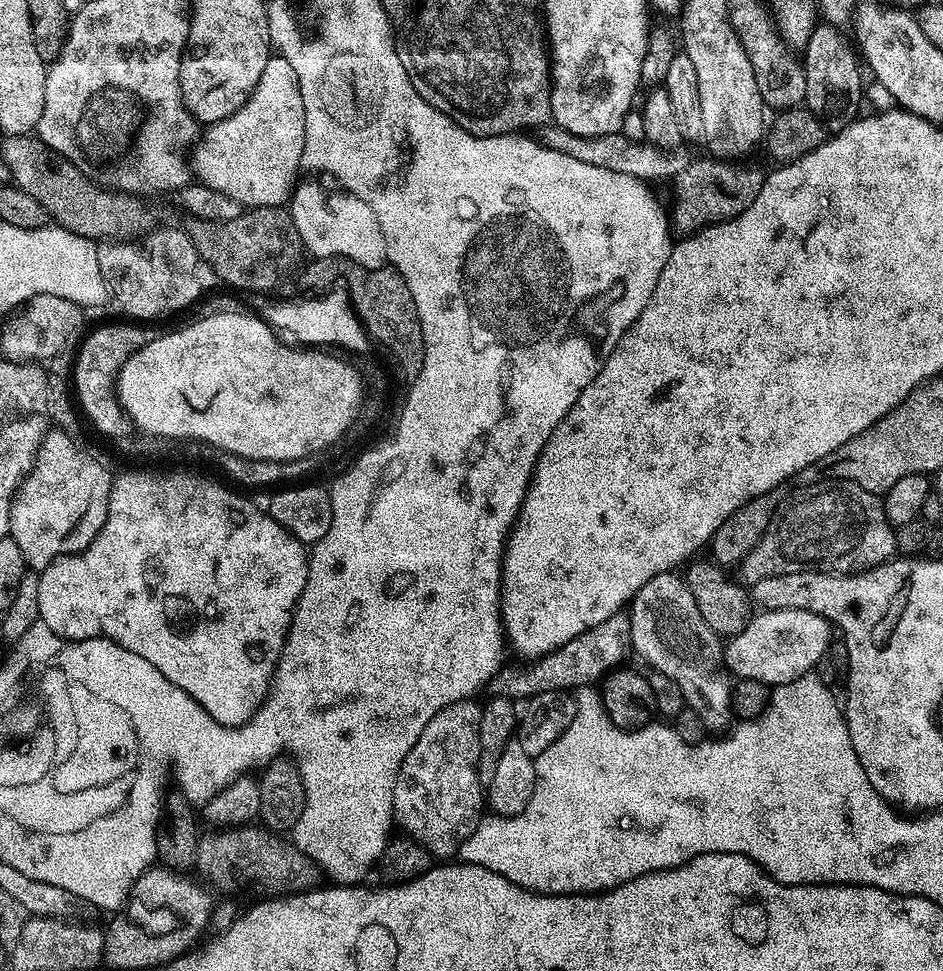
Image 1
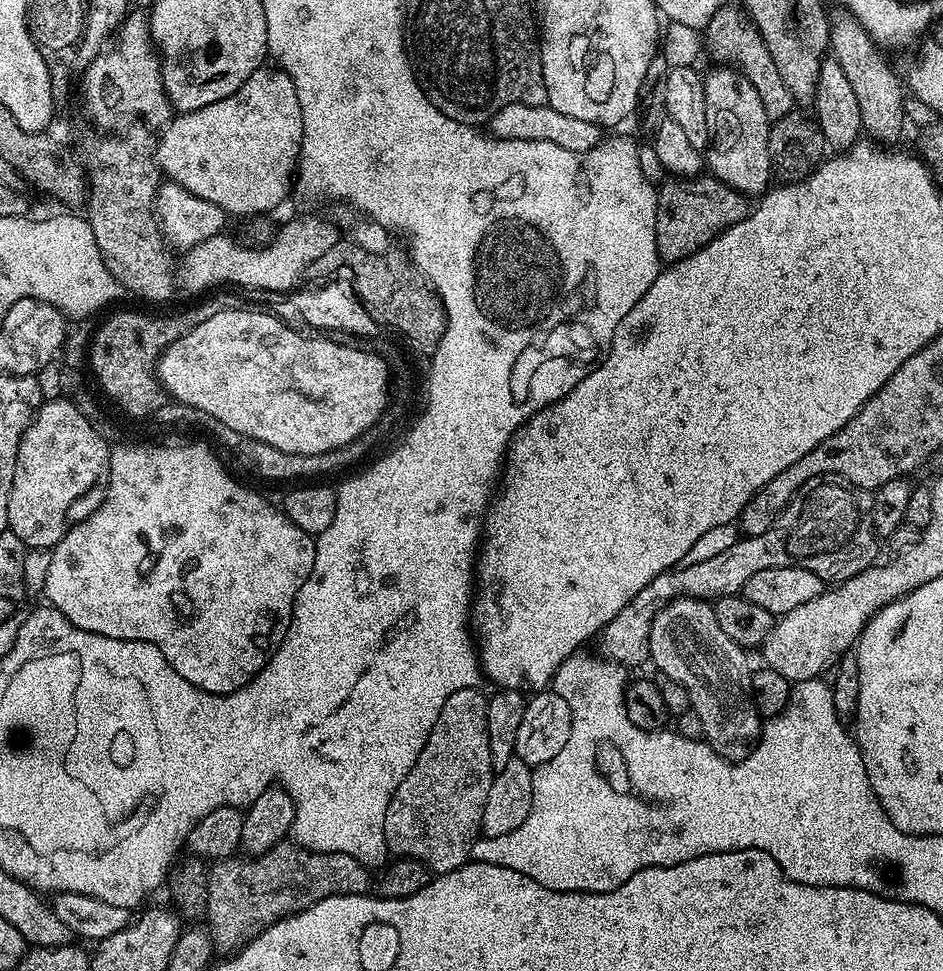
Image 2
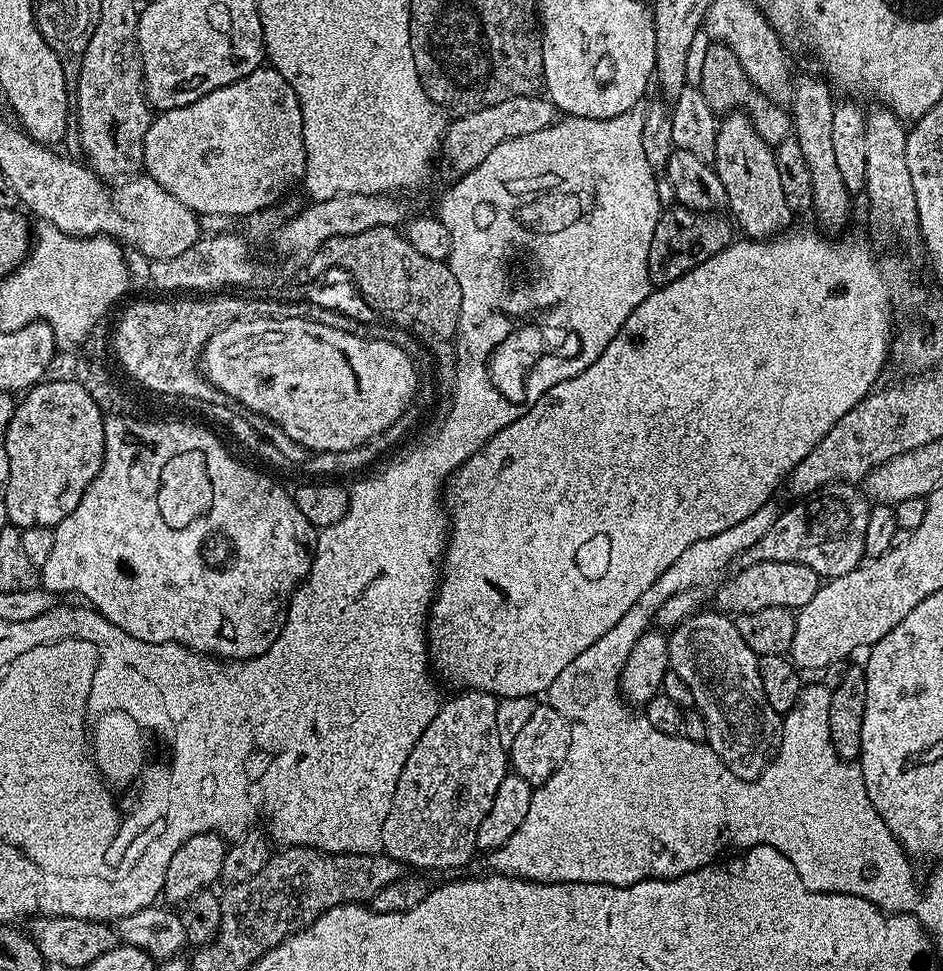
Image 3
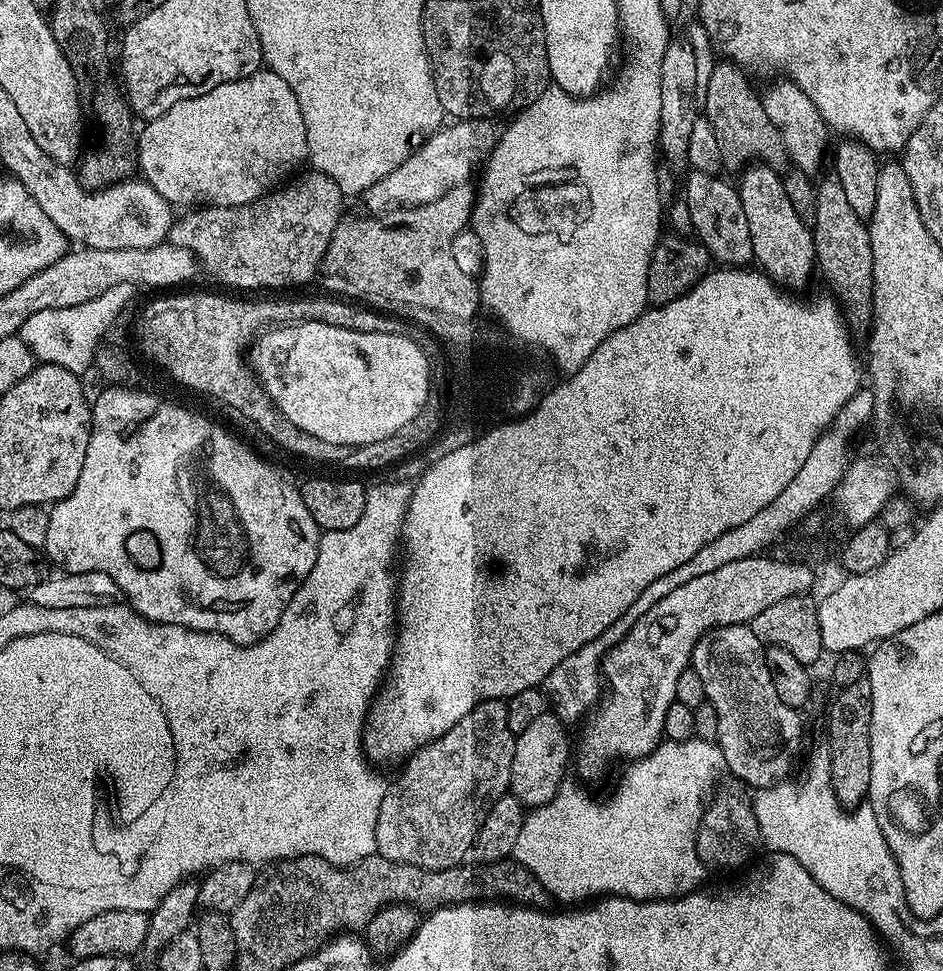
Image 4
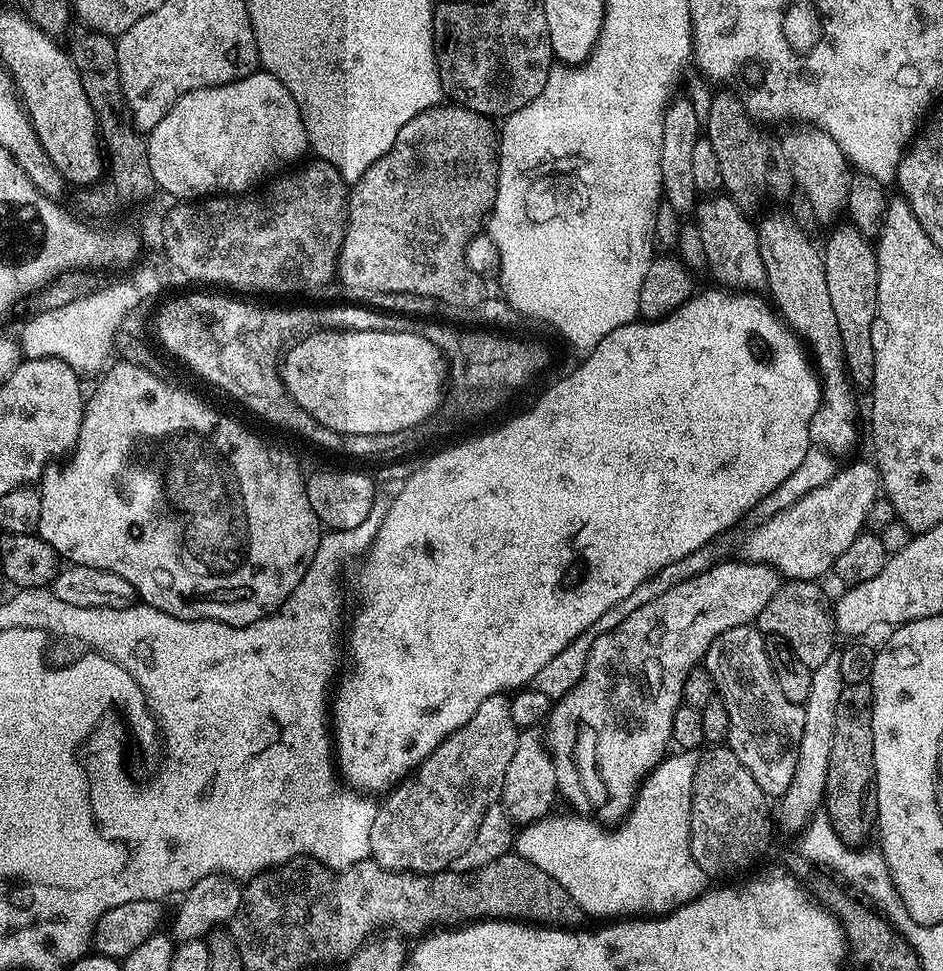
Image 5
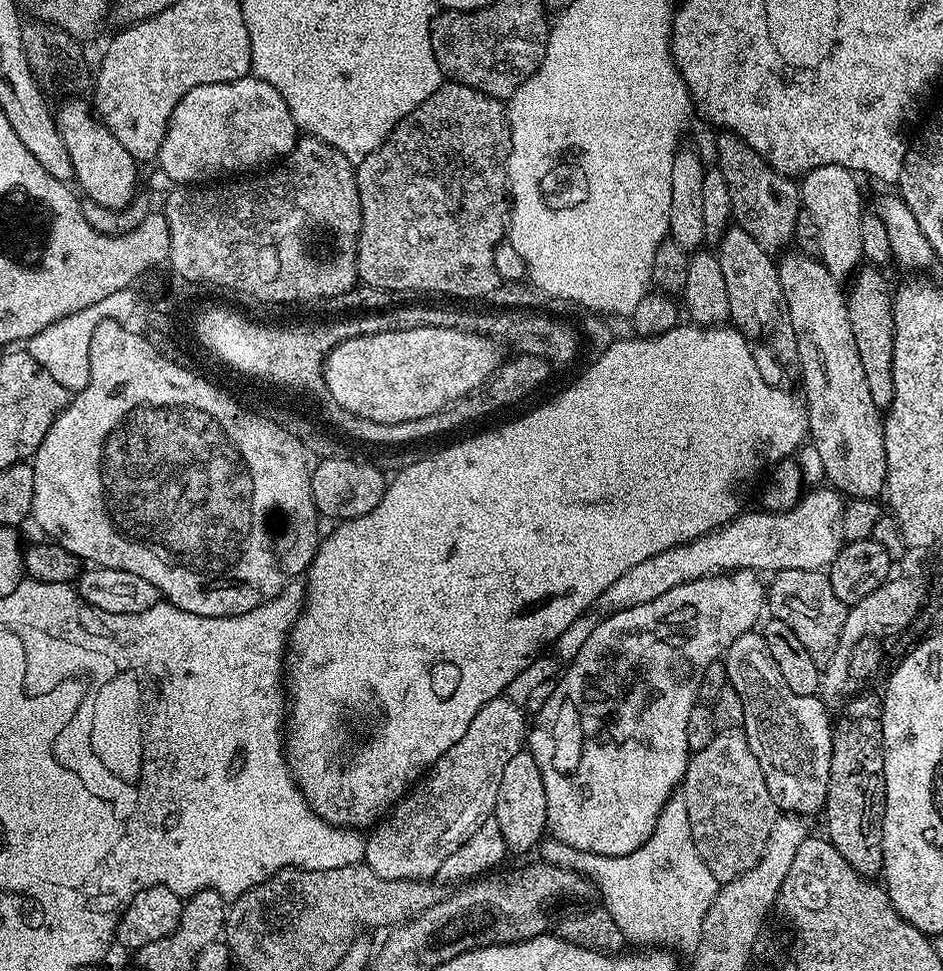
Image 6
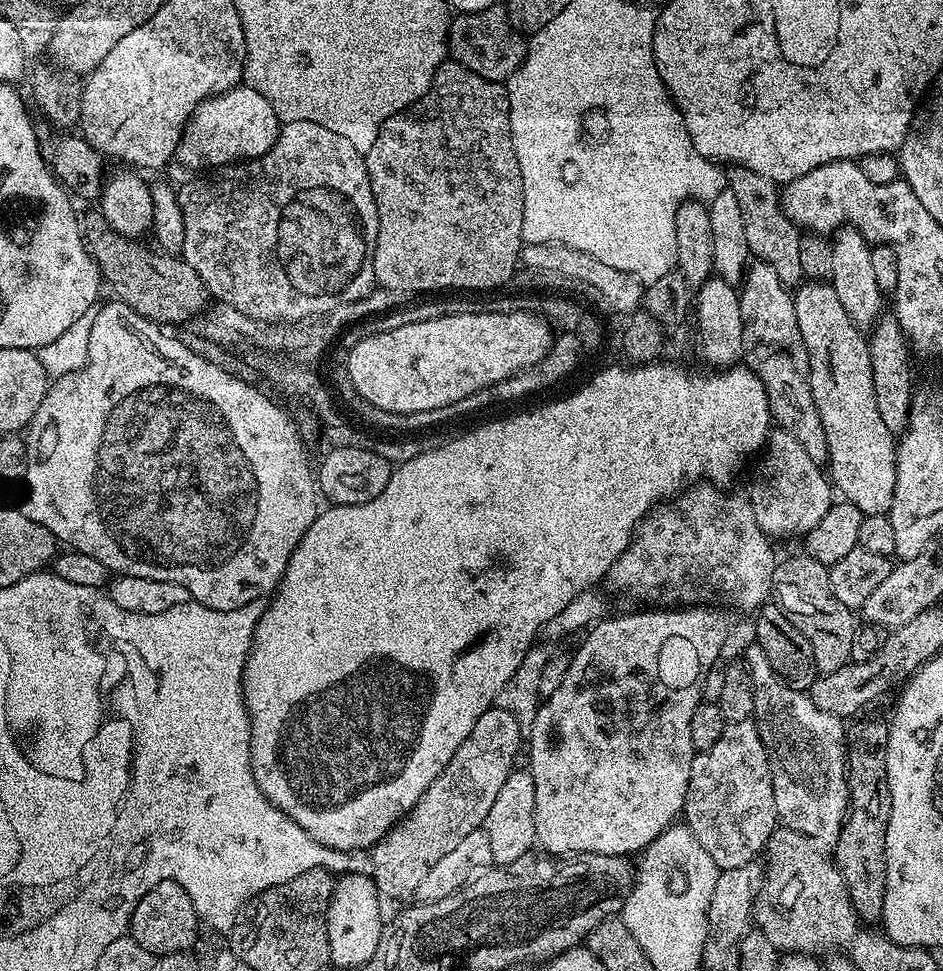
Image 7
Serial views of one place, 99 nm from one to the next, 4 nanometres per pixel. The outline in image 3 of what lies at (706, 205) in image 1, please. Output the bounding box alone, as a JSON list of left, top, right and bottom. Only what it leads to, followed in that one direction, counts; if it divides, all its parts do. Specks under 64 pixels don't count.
[648,206,734,285]

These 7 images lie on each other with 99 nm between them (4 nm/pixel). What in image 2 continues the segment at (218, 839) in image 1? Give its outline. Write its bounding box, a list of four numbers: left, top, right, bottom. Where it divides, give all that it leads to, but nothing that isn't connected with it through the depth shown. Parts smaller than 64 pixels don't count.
[206,842,370,954]

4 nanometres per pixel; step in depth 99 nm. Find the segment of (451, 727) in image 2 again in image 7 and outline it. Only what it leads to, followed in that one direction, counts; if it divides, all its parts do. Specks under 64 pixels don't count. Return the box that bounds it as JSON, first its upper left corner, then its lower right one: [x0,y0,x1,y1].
[370,706,522,901]

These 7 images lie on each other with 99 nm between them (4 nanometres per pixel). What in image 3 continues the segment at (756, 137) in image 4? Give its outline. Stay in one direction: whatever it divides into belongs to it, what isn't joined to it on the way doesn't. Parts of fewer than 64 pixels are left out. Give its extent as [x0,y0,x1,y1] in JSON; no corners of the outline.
[698,42,792,146]

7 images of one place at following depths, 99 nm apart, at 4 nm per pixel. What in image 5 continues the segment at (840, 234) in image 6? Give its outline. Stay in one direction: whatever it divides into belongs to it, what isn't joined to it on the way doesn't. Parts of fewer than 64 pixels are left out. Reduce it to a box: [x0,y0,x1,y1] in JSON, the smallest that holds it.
[778,130,854,225]

